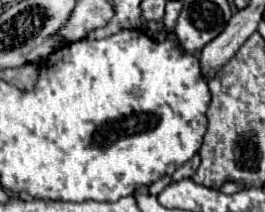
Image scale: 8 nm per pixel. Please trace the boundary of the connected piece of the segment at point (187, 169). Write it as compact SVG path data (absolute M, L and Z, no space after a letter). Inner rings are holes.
M195 154L189 162L185 162L179 170L175 170L175 172L171 174L171 180L173 180L173 182L177 182L177 180L181 180L181 178L191 178L191 176L195 174L197 166L199 166L199 156Z

